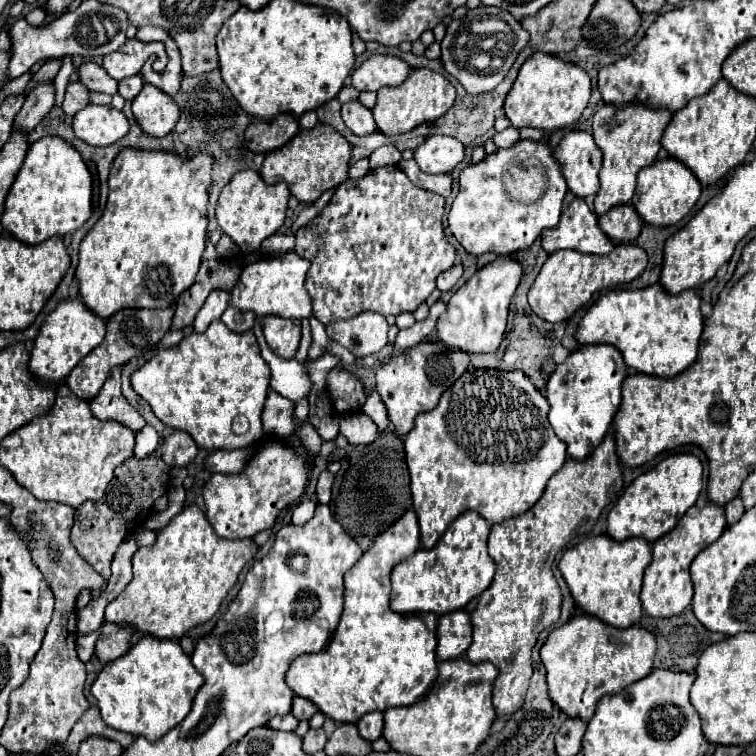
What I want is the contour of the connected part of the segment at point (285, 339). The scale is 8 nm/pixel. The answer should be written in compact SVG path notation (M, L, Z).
M264 316L264 318L260 318L260 324L262 324L264 338L266 338L270 350L284 360L294 358L298 344L300 344L300 320Z

